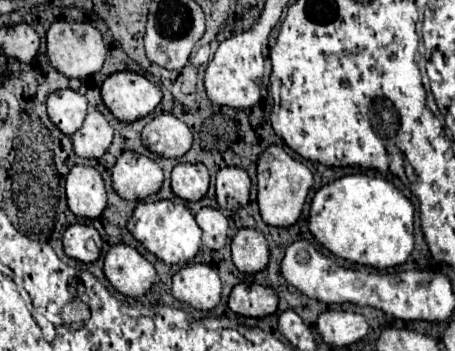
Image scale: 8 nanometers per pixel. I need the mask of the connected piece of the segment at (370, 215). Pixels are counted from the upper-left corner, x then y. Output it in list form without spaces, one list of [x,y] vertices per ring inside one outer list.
[[[348,174],[322,186],[312,198],[308,222],[326,250],[362,266],[400,266],[414,250],[414,204],[380,176]]]

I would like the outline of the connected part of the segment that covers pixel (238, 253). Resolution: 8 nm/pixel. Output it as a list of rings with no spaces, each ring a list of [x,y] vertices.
[[[240,228],[232,238],[232,260],[240,272],[256,274],[268,266],[270,248],[266,238],[254,228]]]

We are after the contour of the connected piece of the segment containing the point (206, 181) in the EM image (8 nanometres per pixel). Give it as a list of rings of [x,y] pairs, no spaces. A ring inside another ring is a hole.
[[[178,164],[172,170],[172,190],[182,200],[200,200],[210,186],[210,170],[204,164]]]

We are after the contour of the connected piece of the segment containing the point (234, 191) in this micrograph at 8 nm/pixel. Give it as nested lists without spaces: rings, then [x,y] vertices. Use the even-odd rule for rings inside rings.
[[[222,168],[216,176],[216,200],[228,212],[236,212],[248,204],[250,188],[250,176],[242,168]]]

